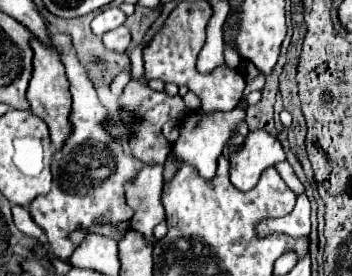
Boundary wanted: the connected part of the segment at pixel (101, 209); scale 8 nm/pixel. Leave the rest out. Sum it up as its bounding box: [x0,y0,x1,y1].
[30,33,144,259]

